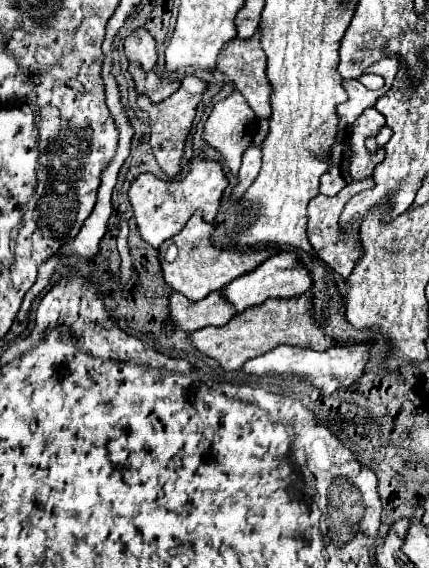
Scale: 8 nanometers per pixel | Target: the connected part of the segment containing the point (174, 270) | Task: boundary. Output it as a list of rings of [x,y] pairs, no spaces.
[[[195,211],[193,217],[183,227],[183,231],[159,247],[161,261],[163,261],[163,275],[165,275],[167,285],[173,291],[183,293],[191,301],[205,299],[209,293],[219,291],[221,287],[225,287],[227,283],[231,283],[239,275],[245,275],[245,273],[253,271],[253,267],[259,267],[269,255],[277,253],[277,249],[251,249],[251,247],[247,247],[241,251],[241,249],[215,247],[215,243],[211,239],[213,229],[215,227],[211,223],[203,221],[201,211]]]

